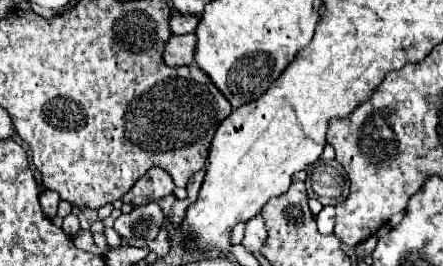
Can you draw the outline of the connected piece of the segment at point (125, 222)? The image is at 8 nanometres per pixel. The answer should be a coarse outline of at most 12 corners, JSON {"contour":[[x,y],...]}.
{"contour":[[158,203],[120,215],[114,231],[132,247],[146,247],[162,225]]}

